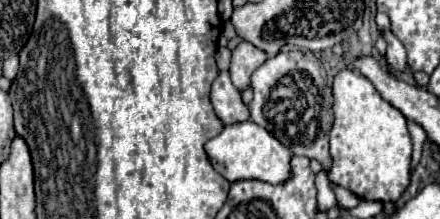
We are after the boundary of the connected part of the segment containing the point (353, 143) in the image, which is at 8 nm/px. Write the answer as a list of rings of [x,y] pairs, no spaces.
[[[341,70],[333,80],[333,114],[335,124],[331,128],[331,156],[333,168],[329,180],[349,188],[361,200],[397,202],[411,182],[411,138],[407,132],[405,116],[385,102],[375,86],[355,70]]]

